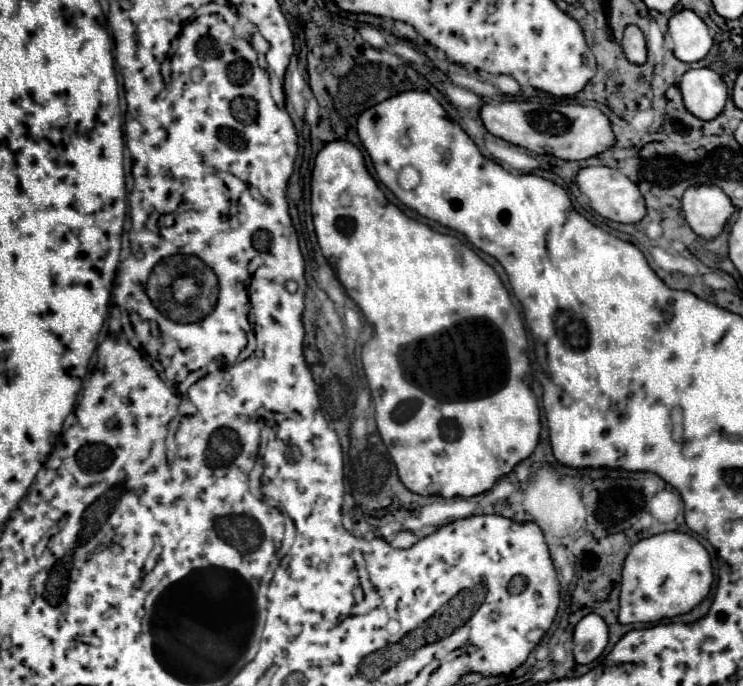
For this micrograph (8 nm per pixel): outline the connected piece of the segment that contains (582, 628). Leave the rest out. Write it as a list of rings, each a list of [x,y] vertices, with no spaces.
[[[595,613],[587,614],[575,626],[575,660],[589,664],[605,650],[609,640],[609,628],[605,620]]]

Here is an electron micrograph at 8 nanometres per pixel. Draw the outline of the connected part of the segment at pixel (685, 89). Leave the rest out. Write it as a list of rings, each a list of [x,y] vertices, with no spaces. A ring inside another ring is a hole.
[[[711,68],[685,72],[679,88],[687,110],[701,120],[713,120],[727,102],[727,86]]]

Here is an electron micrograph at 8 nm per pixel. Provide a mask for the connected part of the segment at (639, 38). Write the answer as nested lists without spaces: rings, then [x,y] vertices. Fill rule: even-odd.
[[[627,26],[625,36],[623,36],[623,52],[629,62],[633,64],[643,64],[647,58],[647,48],[645,48],[645,36],[637,26]]]

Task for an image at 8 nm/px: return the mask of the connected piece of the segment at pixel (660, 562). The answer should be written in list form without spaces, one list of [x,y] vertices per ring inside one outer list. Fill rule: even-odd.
[[[661,532],[631,546],[621,579],[619,624],[659,622],[693,610],[711,590],[713,568],[701,542],[685,532]]]

